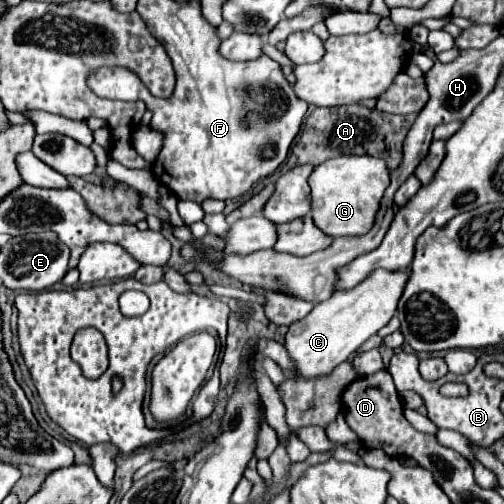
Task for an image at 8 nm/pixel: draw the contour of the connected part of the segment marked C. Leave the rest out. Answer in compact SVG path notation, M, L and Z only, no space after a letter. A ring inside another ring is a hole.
M377 270L357 288L333 294L329 300L315 304L305 318L293 322L285 334L285 348L295 364L295 374L301 378L329 376L341 362L349 360L365 340L395 316L407 278L407 272Z

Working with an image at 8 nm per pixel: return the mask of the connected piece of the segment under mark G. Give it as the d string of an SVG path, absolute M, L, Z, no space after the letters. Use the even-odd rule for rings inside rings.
M339 156L319 164L309 176L311 218L315 226L331 238L365 236L373 226L379 200L389 186L389 170L373 156Z

